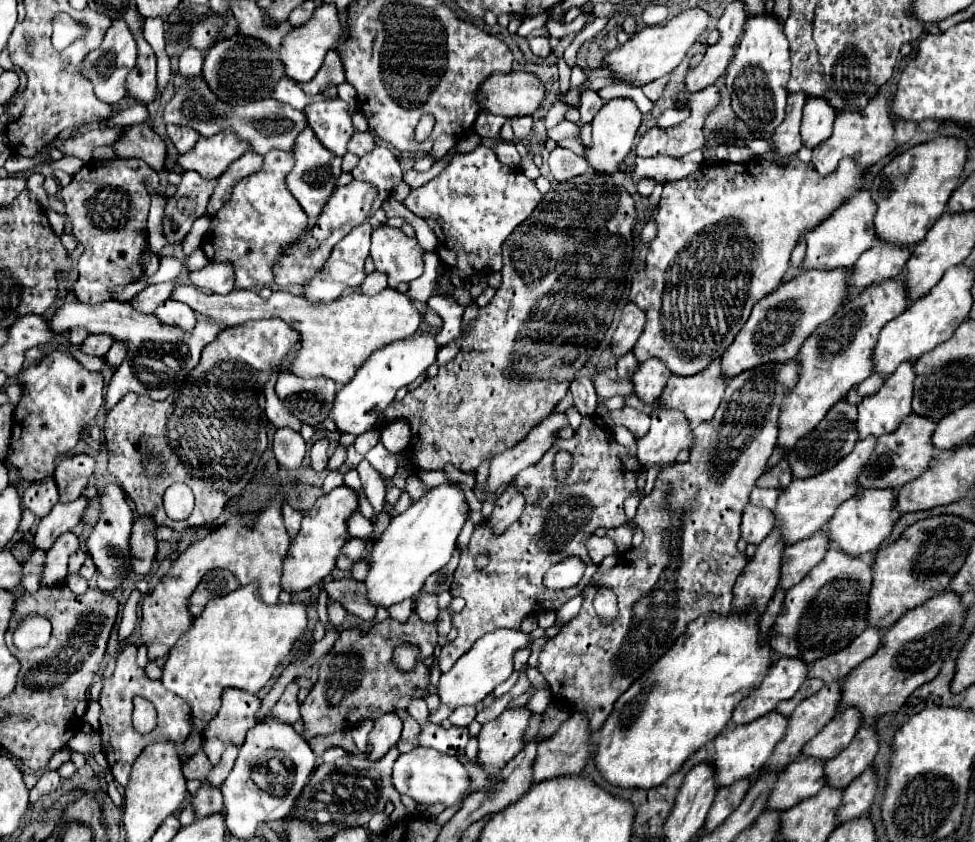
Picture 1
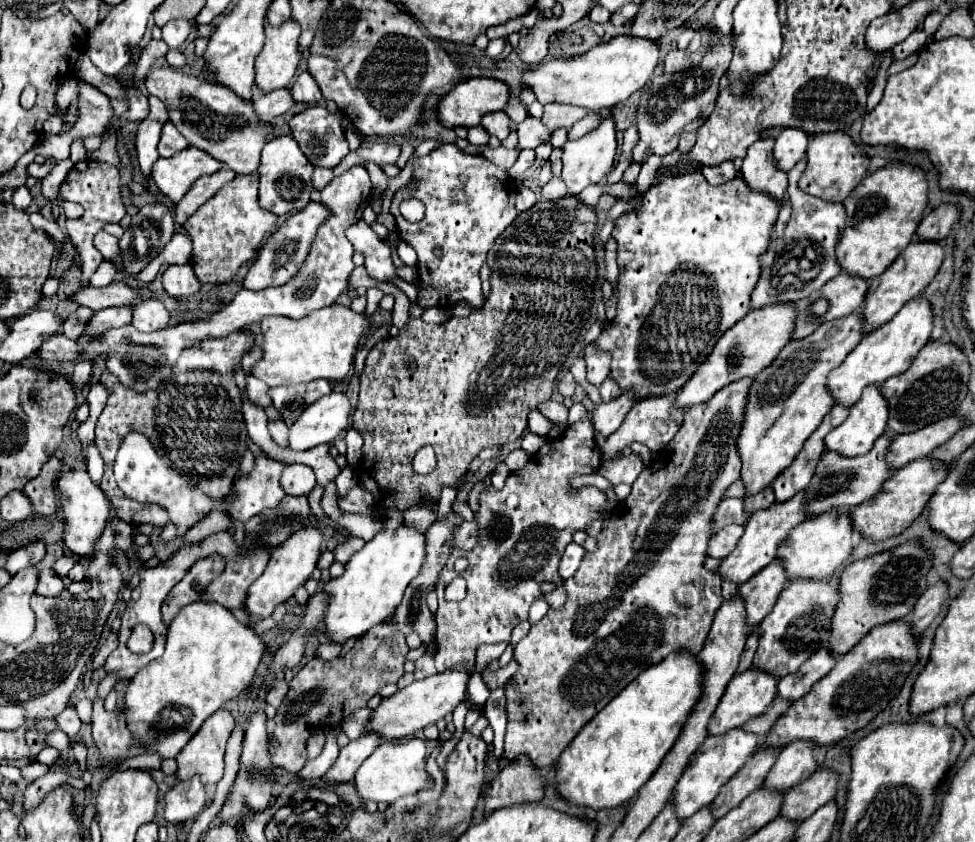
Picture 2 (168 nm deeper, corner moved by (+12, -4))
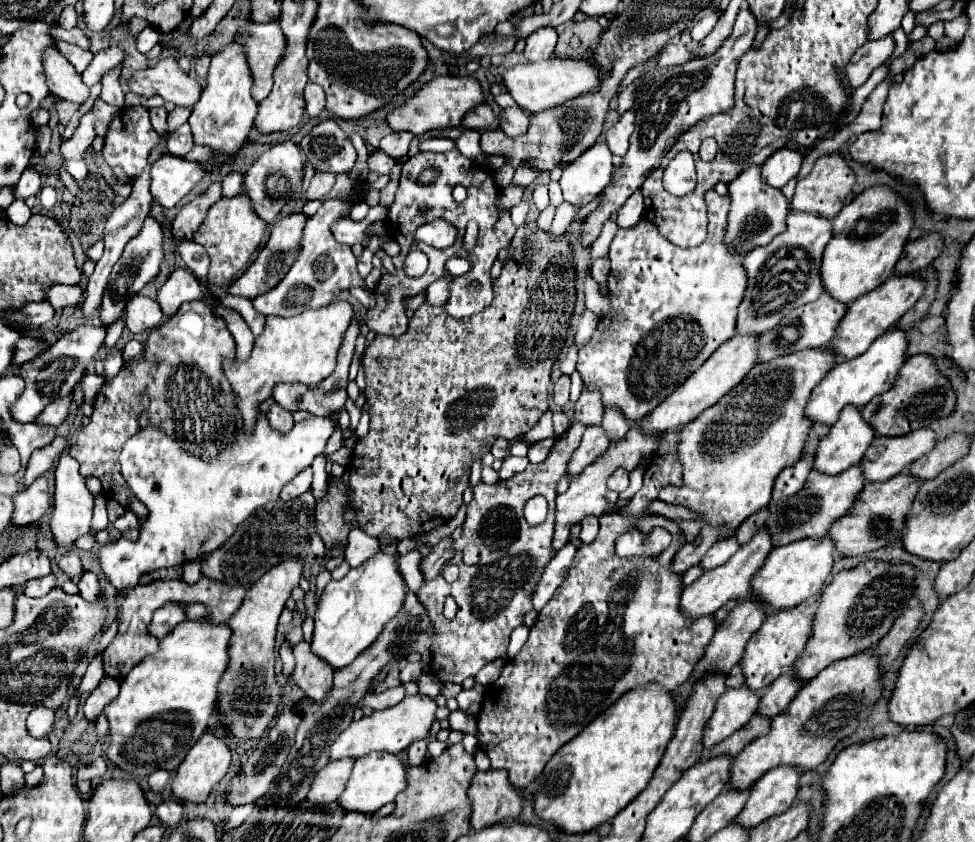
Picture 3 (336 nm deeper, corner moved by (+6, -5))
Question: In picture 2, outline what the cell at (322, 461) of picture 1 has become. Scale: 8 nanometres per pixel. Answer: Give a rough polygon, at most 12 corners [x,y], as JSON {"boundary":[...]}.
{"boundary":[[287,465],[281,487],[307,495],[315,487],[309,465]]}

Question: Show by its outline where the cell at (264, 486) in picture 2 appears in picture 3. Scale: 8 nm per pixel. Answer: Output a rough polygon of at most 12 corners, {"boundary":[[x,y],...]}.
{"boundary":[[265,414],[203,462],[161,428],[119,464],[147,506],[99,548],[117,590],[221,548],[309,468],[329,416]]}

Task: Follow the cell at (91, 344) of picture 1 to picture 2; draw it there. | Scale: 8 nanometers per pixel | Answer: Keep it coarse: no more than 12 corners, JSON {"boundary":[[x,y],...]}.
{"boundary":[[63,335],[39,347],[51,361],[77,361],[79,347]]}

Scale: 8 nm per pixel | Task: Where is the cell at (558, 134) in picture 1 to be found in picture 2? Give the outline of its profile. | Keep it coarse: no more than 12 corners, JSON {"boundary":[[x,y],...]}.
{"boundary":[[527,117],[517,127],[519,147],[535,149],[551,139],[541,119]]}

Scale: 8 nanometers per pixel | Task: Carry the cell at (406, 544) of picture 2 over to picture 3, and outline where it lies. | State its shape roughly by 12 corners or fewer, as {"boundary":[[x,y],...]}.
{"boundary":[[397,556],[331,580],[311,652],[349,666],[401,610]]}

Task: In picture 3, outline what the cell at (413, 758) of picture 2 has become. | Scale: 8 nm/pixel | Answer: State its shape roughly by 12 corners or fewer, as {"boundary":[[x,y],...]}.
{"boundary":[[389,752],[355,760],[337,804],[375,814],[405,790],[405,764]]}

